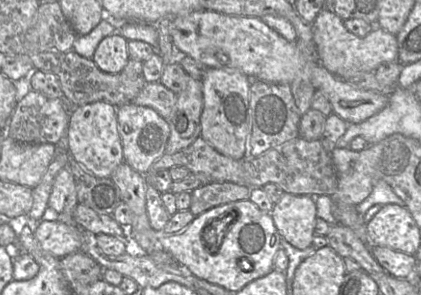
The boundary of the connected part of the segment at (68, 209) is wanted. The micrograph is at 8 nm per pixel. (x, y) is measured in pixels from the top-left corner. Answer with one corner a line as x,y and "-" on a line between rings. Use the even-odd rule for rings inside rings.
65,168
54,179
48,201
48,209
41,220
57,220
76,225
73,212
78,204
76,184
73,175

